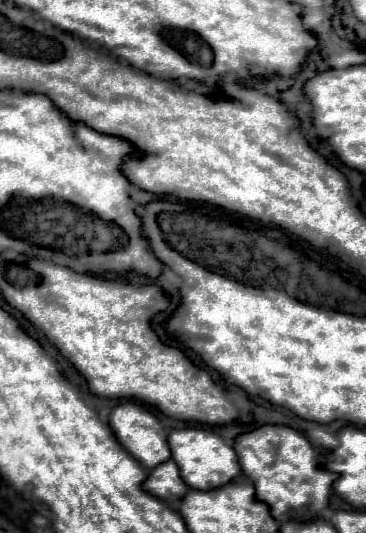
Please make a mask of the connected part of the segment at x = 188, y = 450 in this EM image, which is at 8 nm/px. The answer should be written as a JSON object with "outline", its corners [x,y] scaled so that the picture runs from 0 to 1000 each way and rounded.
{"outline":[[[560,803],[467,807],[456,818],[456,833],[467,841],[467,859],[489,874],[489,889],[516,916],[571,919],[571,912],[604,912],[604,904],[626,904],[626,897],[658,889],[637,841],[620,837],[615,826],[582,807],[560,807]]]}

